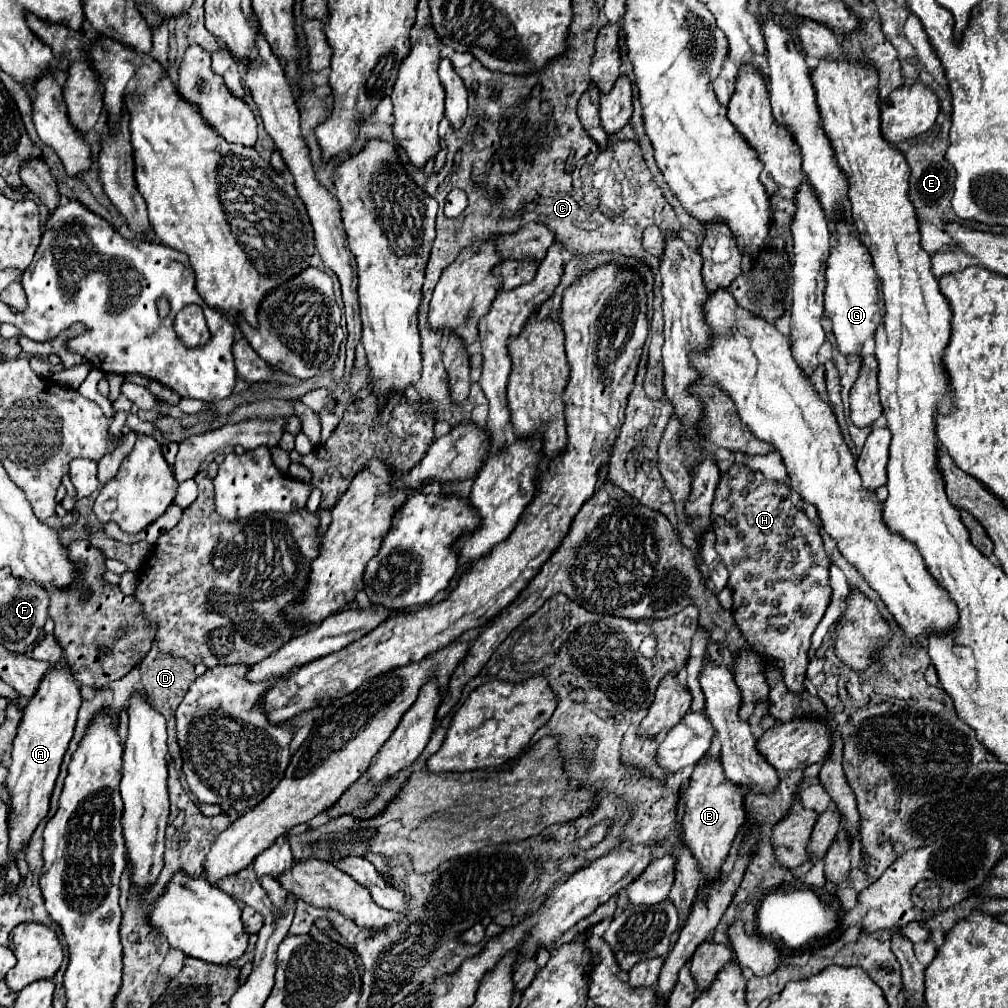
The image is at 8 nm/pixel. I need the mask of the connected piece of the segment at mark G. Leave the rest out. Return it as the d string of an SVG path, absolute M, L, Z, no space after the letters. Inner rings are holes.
M837 220L833 228L835 244L831 246L831 254L827 258L825 268L825 314L833 322L833 334L837 338L841 354L861 354L867 338L875 334L877 324L883 320L883 308L879 304L881 288L877 282L877 274L871 264L871 254L867 246L855 236L853 220Z

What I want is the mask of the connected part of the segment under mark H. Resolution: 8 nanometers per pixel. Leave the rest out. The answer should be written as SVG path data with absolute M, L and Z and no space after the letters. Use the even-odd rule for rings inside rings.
M737 462L721 476L717 484L715 500L711 506L711 522L717 536L715 550L729 570L727 588L733 594L735 624L741 628L741 634L751 646L763 650L769 658L783 664L783 678L791 692L805 692L801 682L807 670L809 640L831 600L831 562L825 554L817 526L805 516L803 510L791 502L791 490L785 484L767 480L761 472Z

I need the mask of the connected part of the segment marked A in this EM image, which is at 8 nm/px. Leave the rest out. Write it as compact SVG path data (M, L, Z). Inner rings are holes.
M61 660L53 666L53 672L49 672L47 680L41 682L37 696L33 696L33 700L29 700L29 704L23 710L23 720L13 740L9 774L5 780L9 792L9 860L17 862L17 852L25 850L25 846L31 840L31 834L35 832L39 822L49 814L51 794L59 776L59 766L73 738L73 728L77 722L81 702L83 700L79 694L79 686L73 680L73 674L69 672L65 660Z

